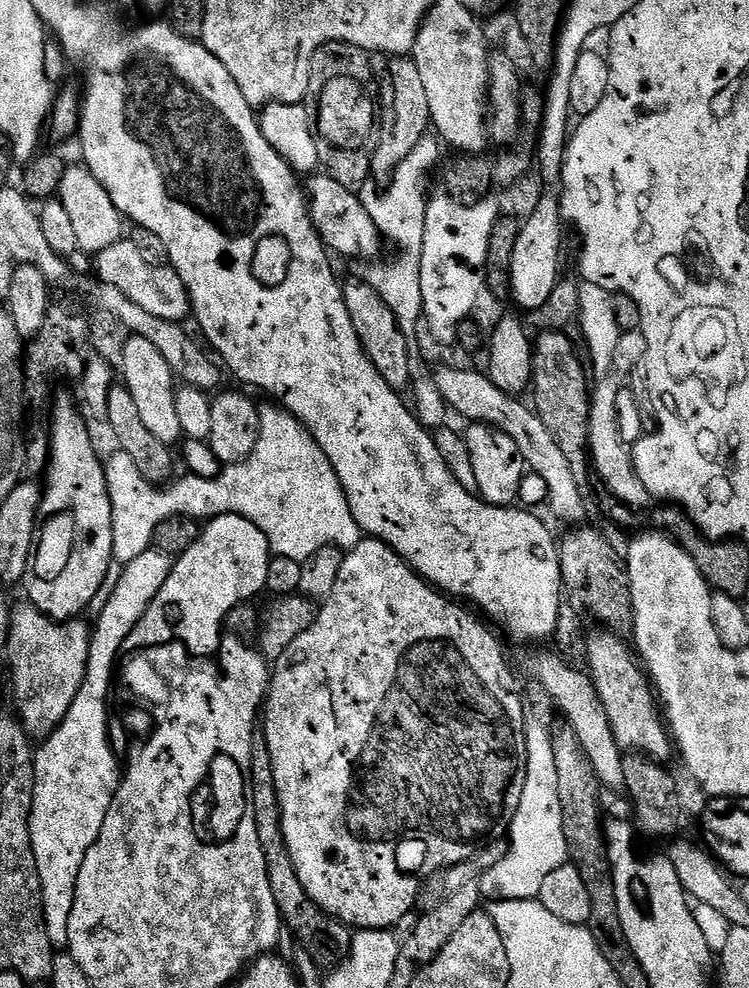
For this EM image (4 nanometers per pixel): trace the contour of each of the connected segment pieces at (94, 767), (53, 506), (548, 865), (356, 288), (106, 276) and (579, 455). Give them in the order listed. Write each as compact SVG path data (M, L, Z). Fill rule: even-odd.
M151 548L123 565L123 572L96 620L96 628L94 624L91 629L92 641L82 686L60 725L43 737L41 744L44 745L34 752L34 790L28 829L42 886L46 934L56 950L68 947L70 910L74 904L78 870L82 870L82 862L90 846L94 846L102 822L106 822L110 802L122 779L121 761L120 764L116 761L108 741L108 691L111 693L114 688L120 647L165 585L173 563L171 557Z
M68 396L56 400L56 413L50 427L50 459L46 467L48 481L43 481L40 497L42 527L38 543L28 565L23 587L28 587L27 599L51 620L77 619L88 603L100 592L108 567L114 564L112 551L111 500L102 456L92 445L88 433L89 421L80 417Z
M540 720L526 727L527 758L522 798L508 827L510 850L502 862L478 881L481 897L489 901L537 899L542 882L546 882L546 874L560 868L569 859L551 735L549 726L547 728Z
M371 283L343 285L344 305L354 322L354 330L370 358L370 362L386 378L395 392L403 393L413 383L410 372L410 340L401 331L399 322L393 312L393 305L381 296ZM369 284L369 285L368 285ZM389 303L389 304L388 304Z
M131 239L119 240L114 246L95 253L96 272L99 283L109 284L117 290L122 290L130 301L146 310L156 318L184 322L189 319L190 305L188 302L188 288L182 278L170 266L155 268L144 257L144 252L136 244L131 244Z
M541 331L536 336L537 340L535 337L530 392L536 395L535 412L554 436L562 453L568 456L573 474L584 478L590 472L590 417L593 401L590 399L590 376L585 361L580 361L570 336L567 331Z

